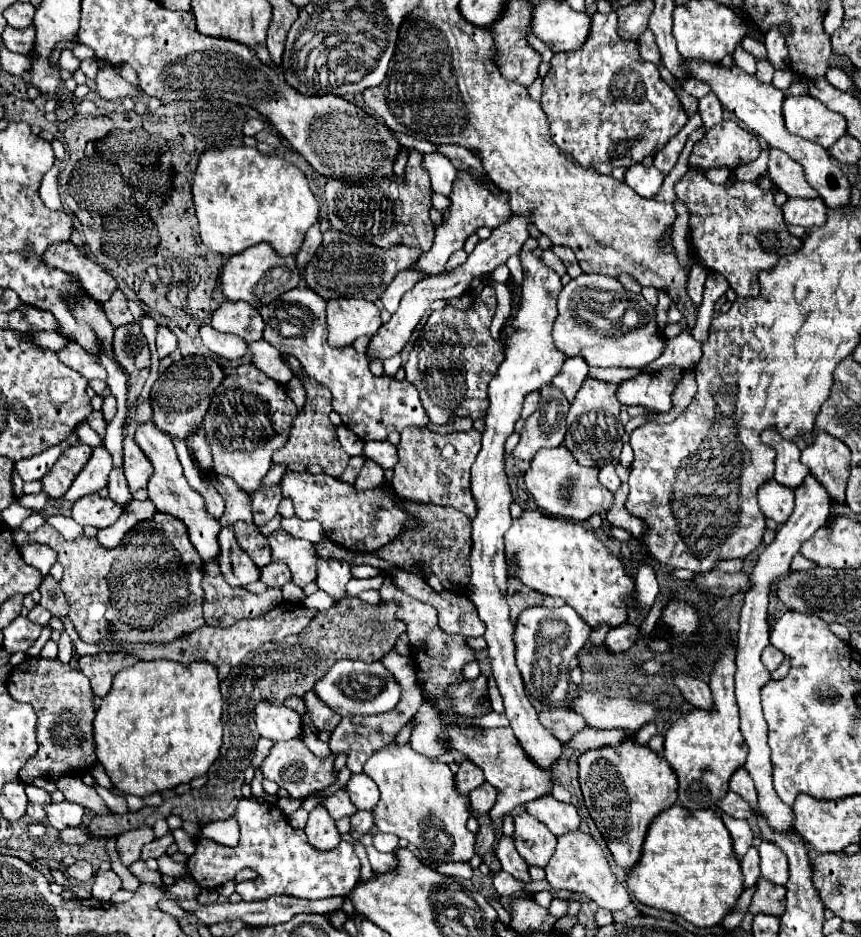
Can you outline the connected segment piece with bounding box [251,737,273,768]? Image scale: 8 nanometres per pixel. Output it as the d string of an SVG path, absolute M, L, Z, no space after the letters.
M261 737L257 742L257 747L255 748L255 757L253 757L251 763L253 766L260 768L261 763L269 754L273 742L269 739Z

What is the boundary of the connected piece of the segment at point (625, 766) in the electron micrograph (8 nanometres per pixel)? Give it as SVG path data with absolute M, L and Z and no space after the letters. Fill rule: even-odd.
M627 739L617 747L587 751L577 761L585 805L601 831L615 865L631 871L643 855L643 841L653 819L677 803L677 777L661 755L653 753L647 745L637 745L633 739Z

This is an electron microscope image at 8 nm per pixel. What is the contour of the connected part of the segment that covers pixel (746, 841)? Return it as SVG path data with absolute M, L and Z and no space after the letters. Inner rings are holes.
M721 811L719 815L721 815L725 827L729 829L731 837L733 837L735 855L741 859L741 855L745 855L745 851L747 851L747 849L751 847L751 843L753 843L753 831L751 831L751 827L749 827L749 823L747 823L745 819L735 819L735 817L731 817L731 815L723 813L723 811Z

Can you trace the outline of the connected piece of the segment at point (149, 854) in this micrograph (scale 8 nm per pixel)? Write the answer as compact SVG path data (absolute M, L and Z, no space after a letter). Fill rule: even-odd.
M167 833L167 835L159 837L159 839L153 839L151 843L147 843L147 845L143 847L141 859L143 859L143 861L147 861L147 859L159 859L161 855L167 853L167 847L169 847L171 843L173 843L173 835L171 835L171 833Z

